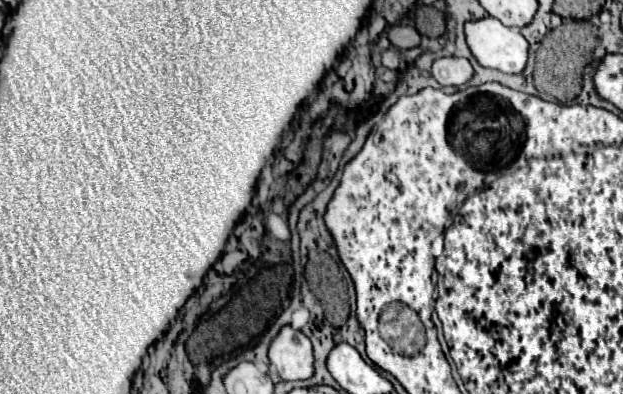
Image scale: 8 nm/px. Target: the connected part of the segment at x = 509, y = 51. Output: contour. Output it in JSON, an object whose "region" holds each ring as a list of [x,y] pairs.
{"region":[[[489,16],[489,18],[477,20],[477,22],[467,22],[465,36],[467,36],[467,44],[473,52],[473,56],[477,58],[477,62],[483,68],[495,68],[505,74],[521,74],[525,70],[527,58],[529,58],[529,42],[523,38],[523,34],[519,30],[507,28],[497,18]]]}

